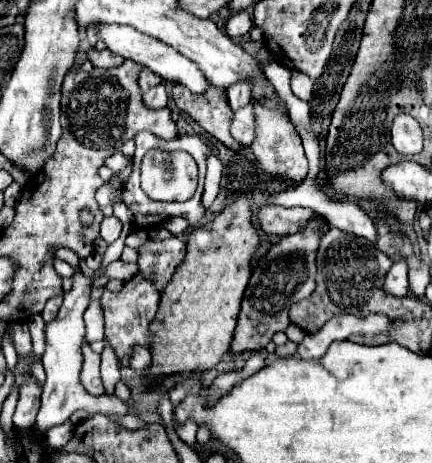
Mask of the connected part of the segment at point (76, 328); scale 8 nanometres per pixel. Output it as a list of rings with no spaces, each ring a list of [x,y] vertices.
[[[78,271],[74,277],[74,287],[70,293],[64,293],[64,303],[56,315],[54,321],[50,321],[44,329],[46,335],[46,349],[42,357],[42,365],[46,371],[46,383],[42,387],[42,407],[38,411],[34,431],[44,435],[50,427],[60,425],[70,419],[70,415],[78,409],[84,409],[88,413],[104,413],[104,415],[124,415],[128,411],[126,403],[120,401],[116,395],[102,394],[92,396],[80,383],[78,373],[82,367],[82,343],[84,343],[84,321],[82,315],[88,309],[90,303],[90,281]]]

